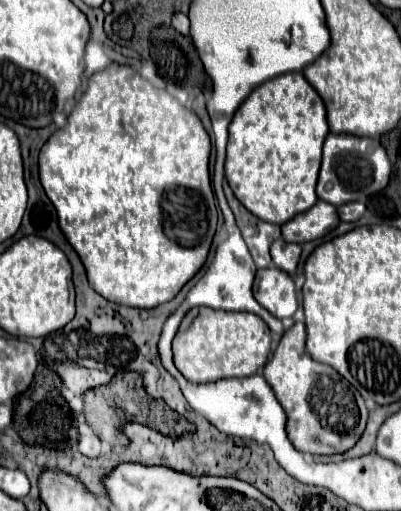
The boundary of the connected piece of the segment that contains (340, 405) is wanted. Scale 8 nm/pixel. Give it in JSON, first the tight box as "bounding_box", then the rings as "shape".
{"bounding_box":[265,324,367,454],"shape":[[[293,324],[265,366],[265,380],[287,412],[287,434],[293,446],[309,454],[343,454],[357,444],[367,424],[367,406],[361,394],[331,366],[311,360],[305,352],[305,324]]]}

